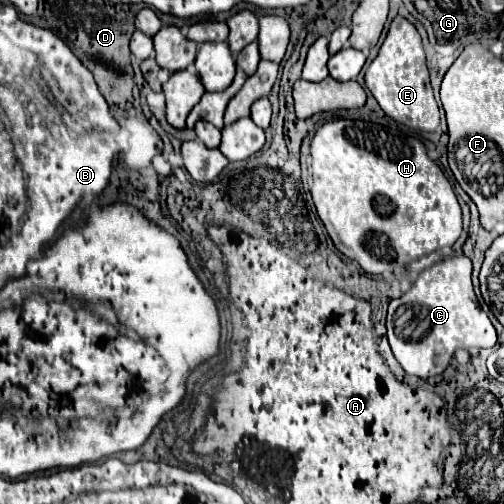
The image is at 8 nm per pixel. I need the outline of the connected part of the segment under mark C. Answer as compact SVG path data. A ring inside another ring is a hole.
M464 255L426 267L414 285L388 305L388 341L402 369L416 377L440 375L456 349L494 347L496 329L472 289L472 261Z

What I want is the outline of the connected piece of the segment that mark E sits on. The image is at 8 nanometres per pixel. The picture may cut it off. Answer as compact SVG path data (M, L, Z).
M396 15L390 23L388 35L376 55L376 59L370 63L366 75L364 75L366 87L382 107L382 111L392 117L394 121L420 129L420 131L436 131L440 123L438 115L438 105L432 95L432 85L428 79L428 69L426 69L426 57L422 49L420 35L416 27Z

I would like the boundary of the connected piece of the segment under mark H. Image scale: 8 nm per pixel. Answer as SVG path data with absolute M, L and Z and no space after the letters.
M336 119L336 121L328 121L324 123L314 139L312 139L312 147L310 147L310 155L312 155L312 187L310 187L310 195L312 195L312 201L316 205L316 211L318 211L318 217L322 219L328 235L332 237L334 245L338 247L340 253L344 253L346 257L354 259L360 263L360 267L366 271L366 273L378 273L382 267L386 269L386 257L390 255L398 265L408 265L436 249L442 249L446 245L454 245L456 239L460 237L462 233L462 209L460 209L460 203L456 199L456 193L450 185L450 181L444 177L442 169L426 155L426 147L420 139L412 137L412 135L406 135L404 131L398 131L398 129L388 129L386 125L378 125L378 123L370 123L370 121L360 121L360 119Z

